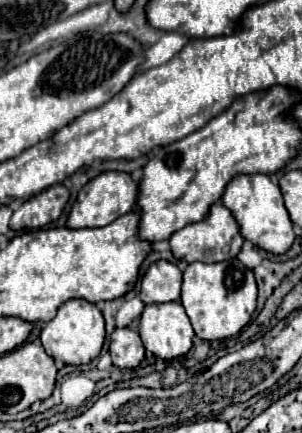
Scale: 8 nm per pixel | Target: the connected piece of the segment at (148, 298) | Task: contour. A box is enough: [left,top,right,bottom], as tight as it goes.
[140,261,182,303]

